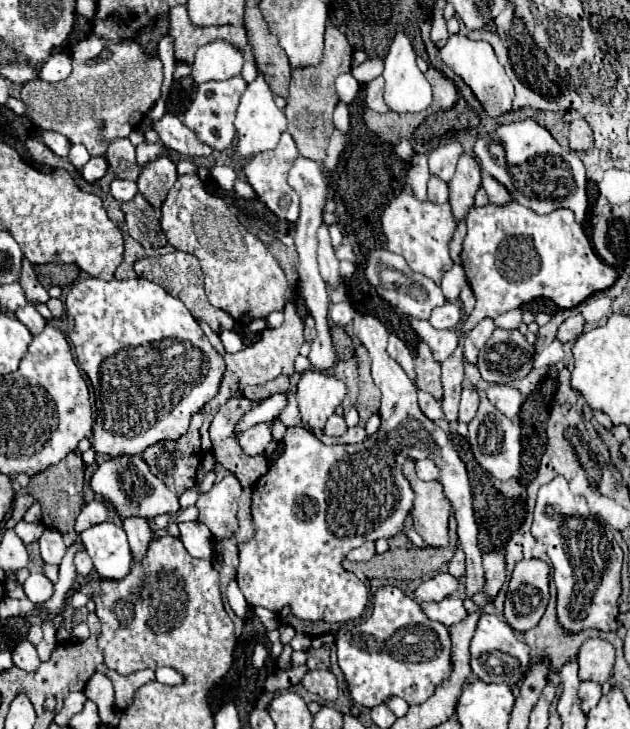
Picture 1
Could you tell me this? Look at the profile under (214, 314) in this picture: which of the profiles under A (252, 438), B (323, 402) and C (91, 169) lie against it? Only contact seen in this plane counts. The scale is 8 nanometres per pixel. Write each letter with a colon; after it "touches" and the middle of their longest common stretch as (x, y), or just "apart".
A: apart
B: apart
C: apart

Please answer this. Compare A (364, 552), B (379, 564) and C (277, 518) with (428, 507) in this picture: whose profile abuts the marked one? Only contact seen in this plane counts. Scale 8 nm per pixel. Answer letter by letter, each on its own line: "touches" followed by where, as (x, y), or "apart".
A: apart
B: touches (448, 537)
C: touches (408, 482)

